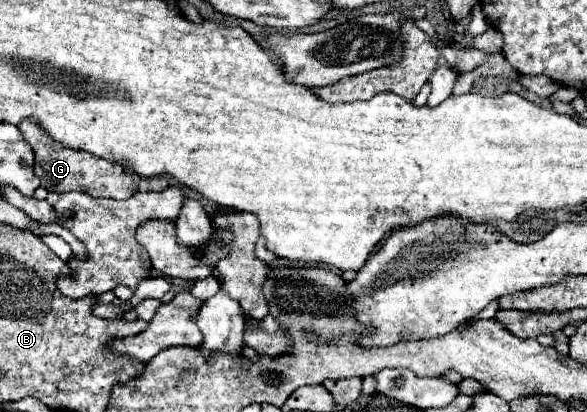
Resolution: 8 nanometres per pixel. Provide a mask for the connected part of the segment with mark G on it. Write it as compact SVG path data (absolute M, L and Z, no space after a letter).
M26 122L18 124L18 130L22 130L22 136L26 142L30 142L34 150L34 174L40 178L42 188L48 192L84 192L90 196L104 196L114 200L126 200L134 194L134 180L132 174L118 162L110 162L106 158L98 158L84 150L74 150L68 146L62 146L60 142L54 142L46 132L38 126L38 122Z

